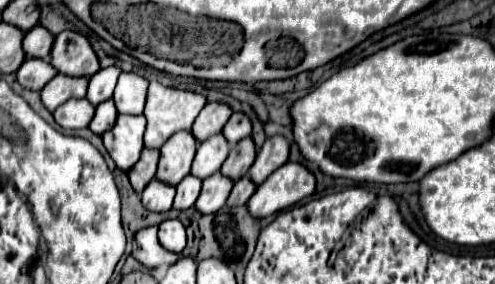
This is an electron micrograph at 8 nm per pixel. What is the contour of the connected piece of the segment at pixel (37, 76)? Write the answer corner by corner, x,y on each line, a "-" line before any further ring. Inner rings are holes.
25,59
23,67
17,69
19,85
25,89
31,89
31,91
43,89
43,85
55,75
57,75
57,71
45,59

